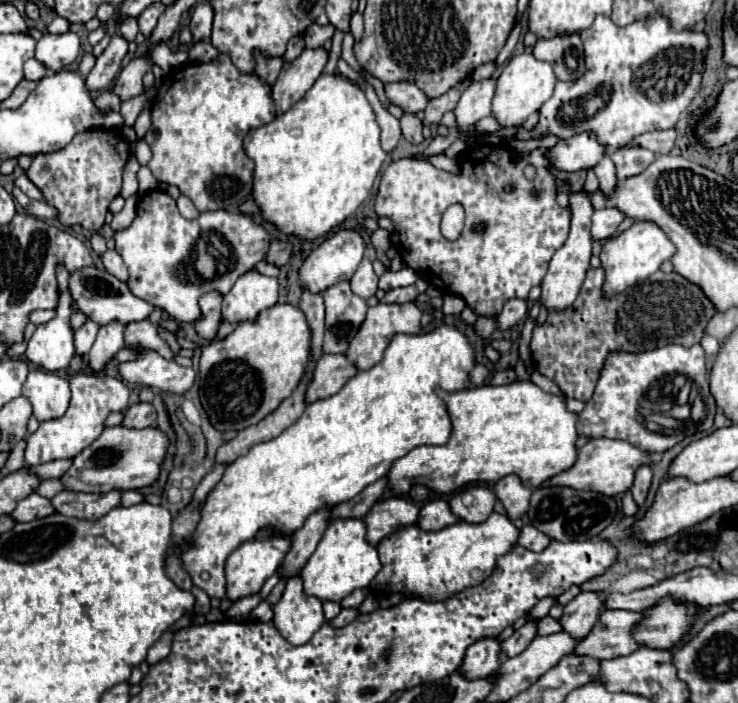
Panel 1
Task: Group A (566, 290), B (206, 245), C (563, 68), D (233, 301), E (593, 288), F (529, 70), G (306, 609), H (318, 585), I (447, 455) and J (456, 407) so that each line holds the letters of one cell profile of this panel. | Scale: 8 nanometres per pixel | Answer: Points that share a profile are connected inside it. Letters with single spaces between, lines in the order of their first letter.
A
B
C
D
E
F
G
H
I J

